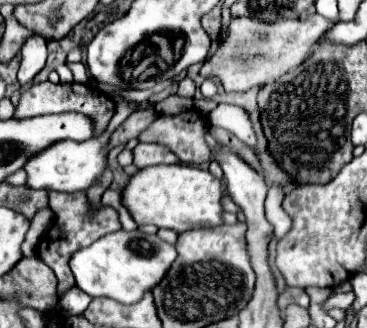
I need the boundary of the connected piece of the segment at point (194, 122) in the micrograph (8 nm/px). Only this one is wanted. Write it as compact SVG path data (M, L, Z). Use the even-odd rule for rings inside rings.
M184 112L180 116L158 116L152 126L144 130L140 142L164 144L182 162L188 164L202 164L210 160L208 144L204 140L204 124L198 112Z

